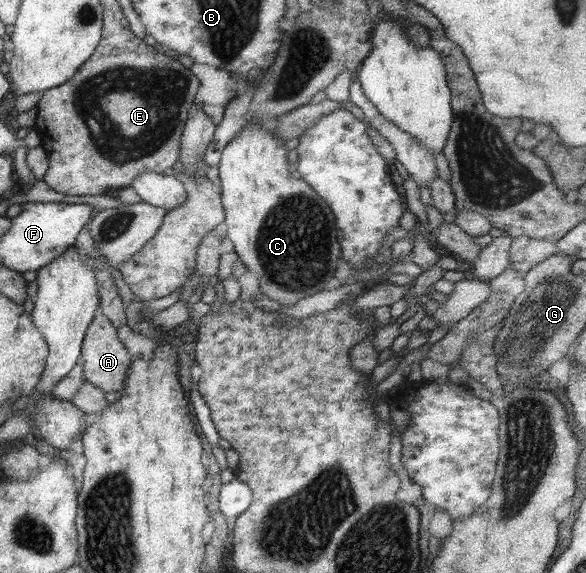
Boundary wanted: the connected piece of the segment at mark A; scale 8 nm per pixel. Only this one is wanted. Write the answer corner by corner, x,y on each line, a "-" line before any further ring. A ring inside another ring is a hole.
96,310
82,343
81,359
84,360
84,379
103,390
111,398
119,395
125,389
133,357
125,348
124,342
119,340
117,328
101,310

